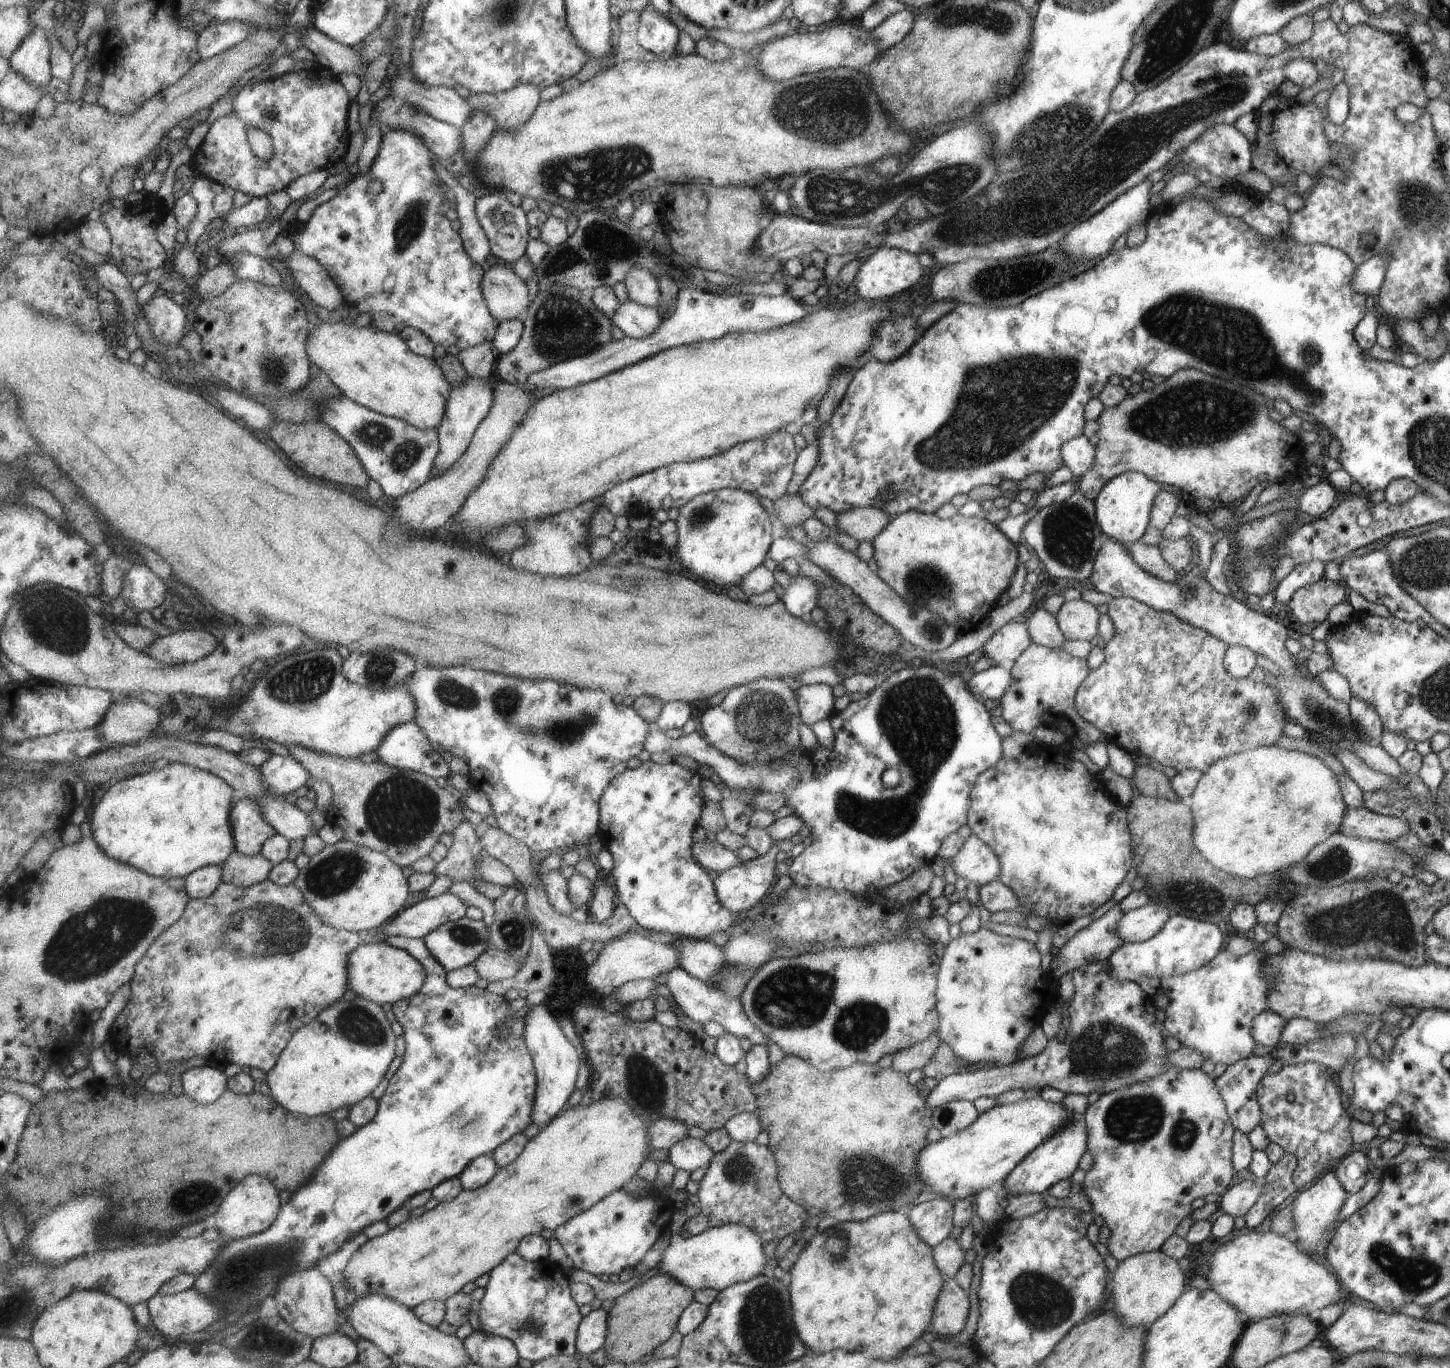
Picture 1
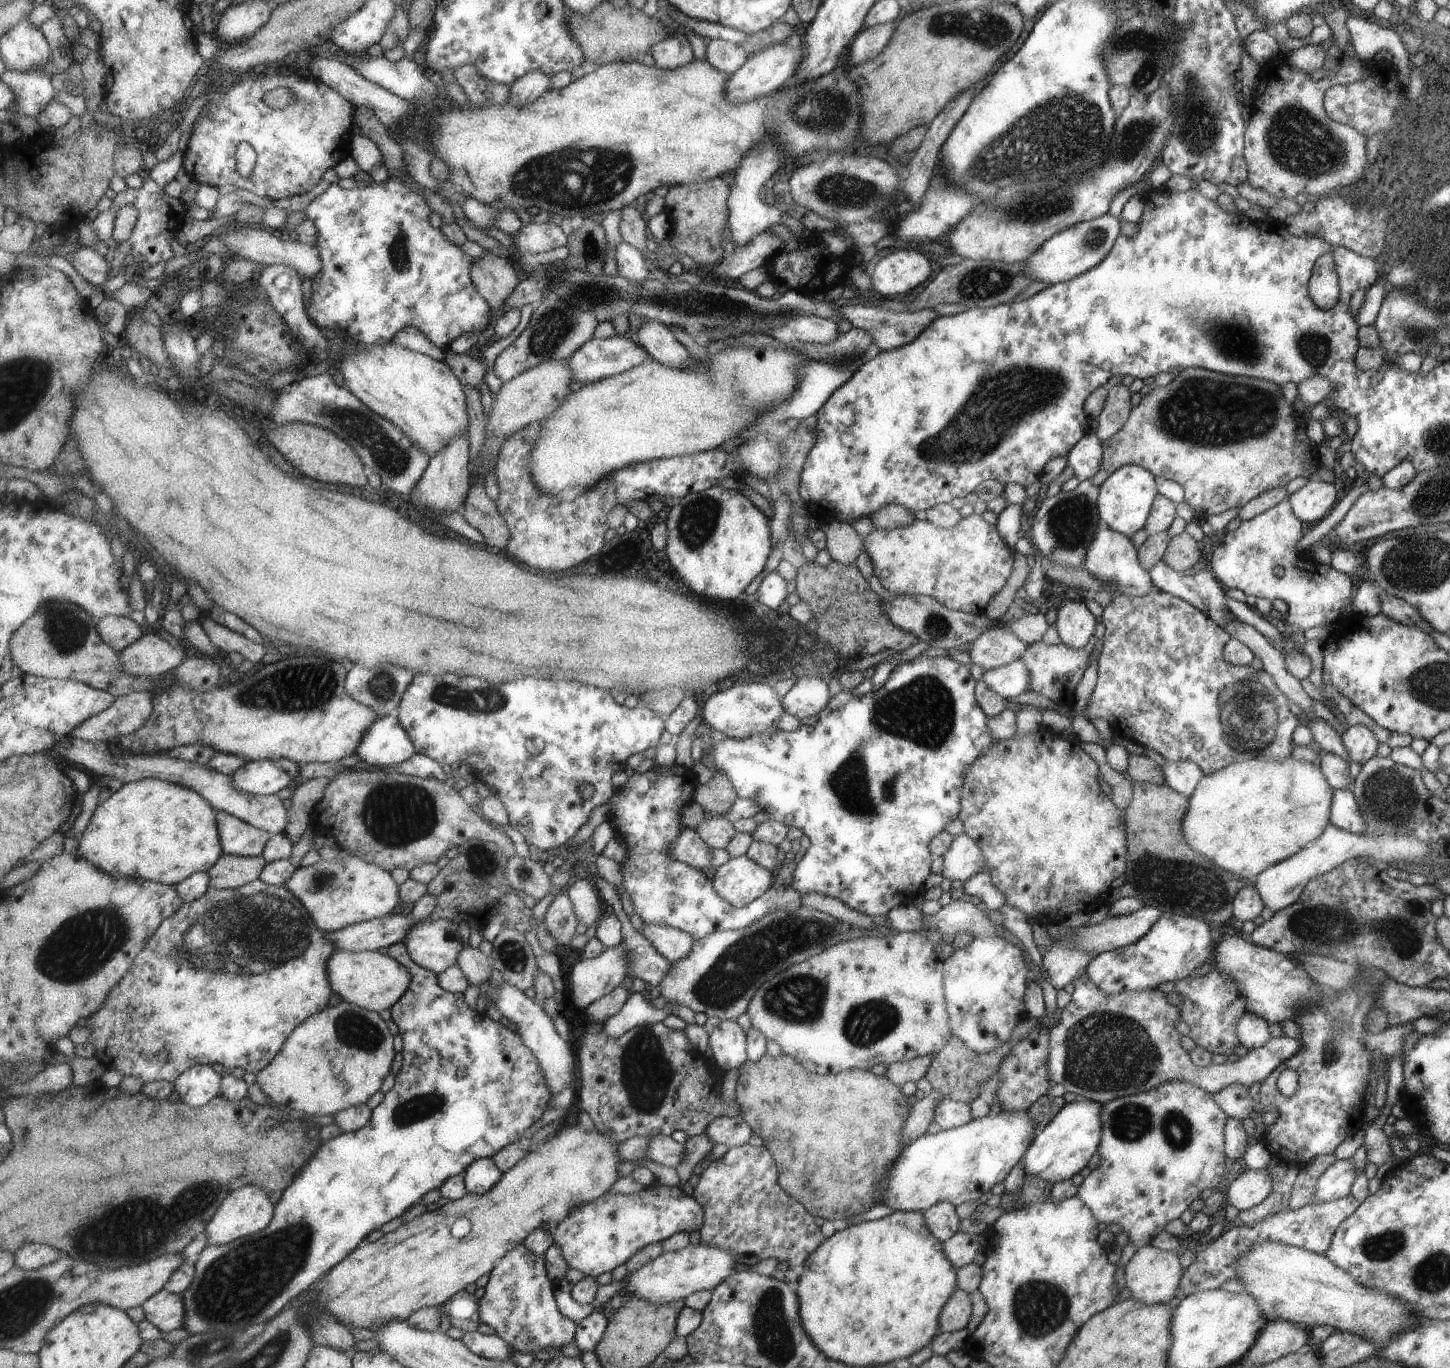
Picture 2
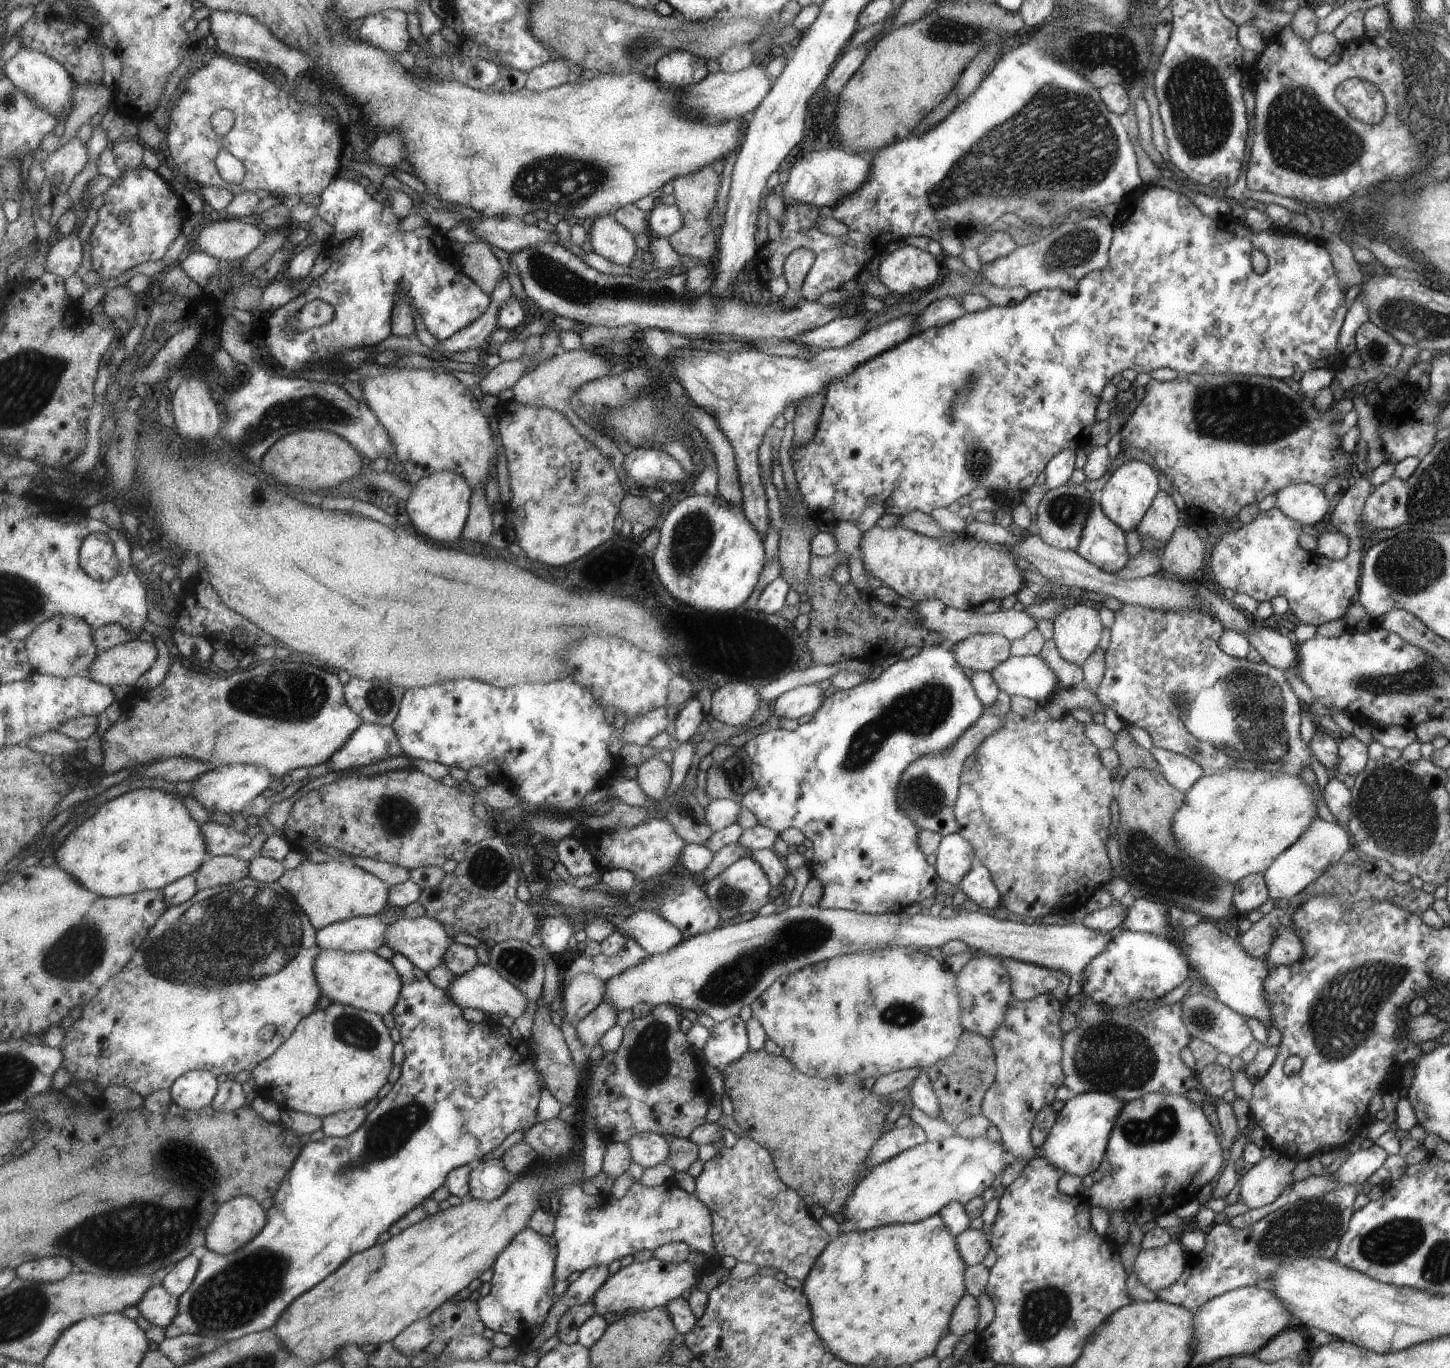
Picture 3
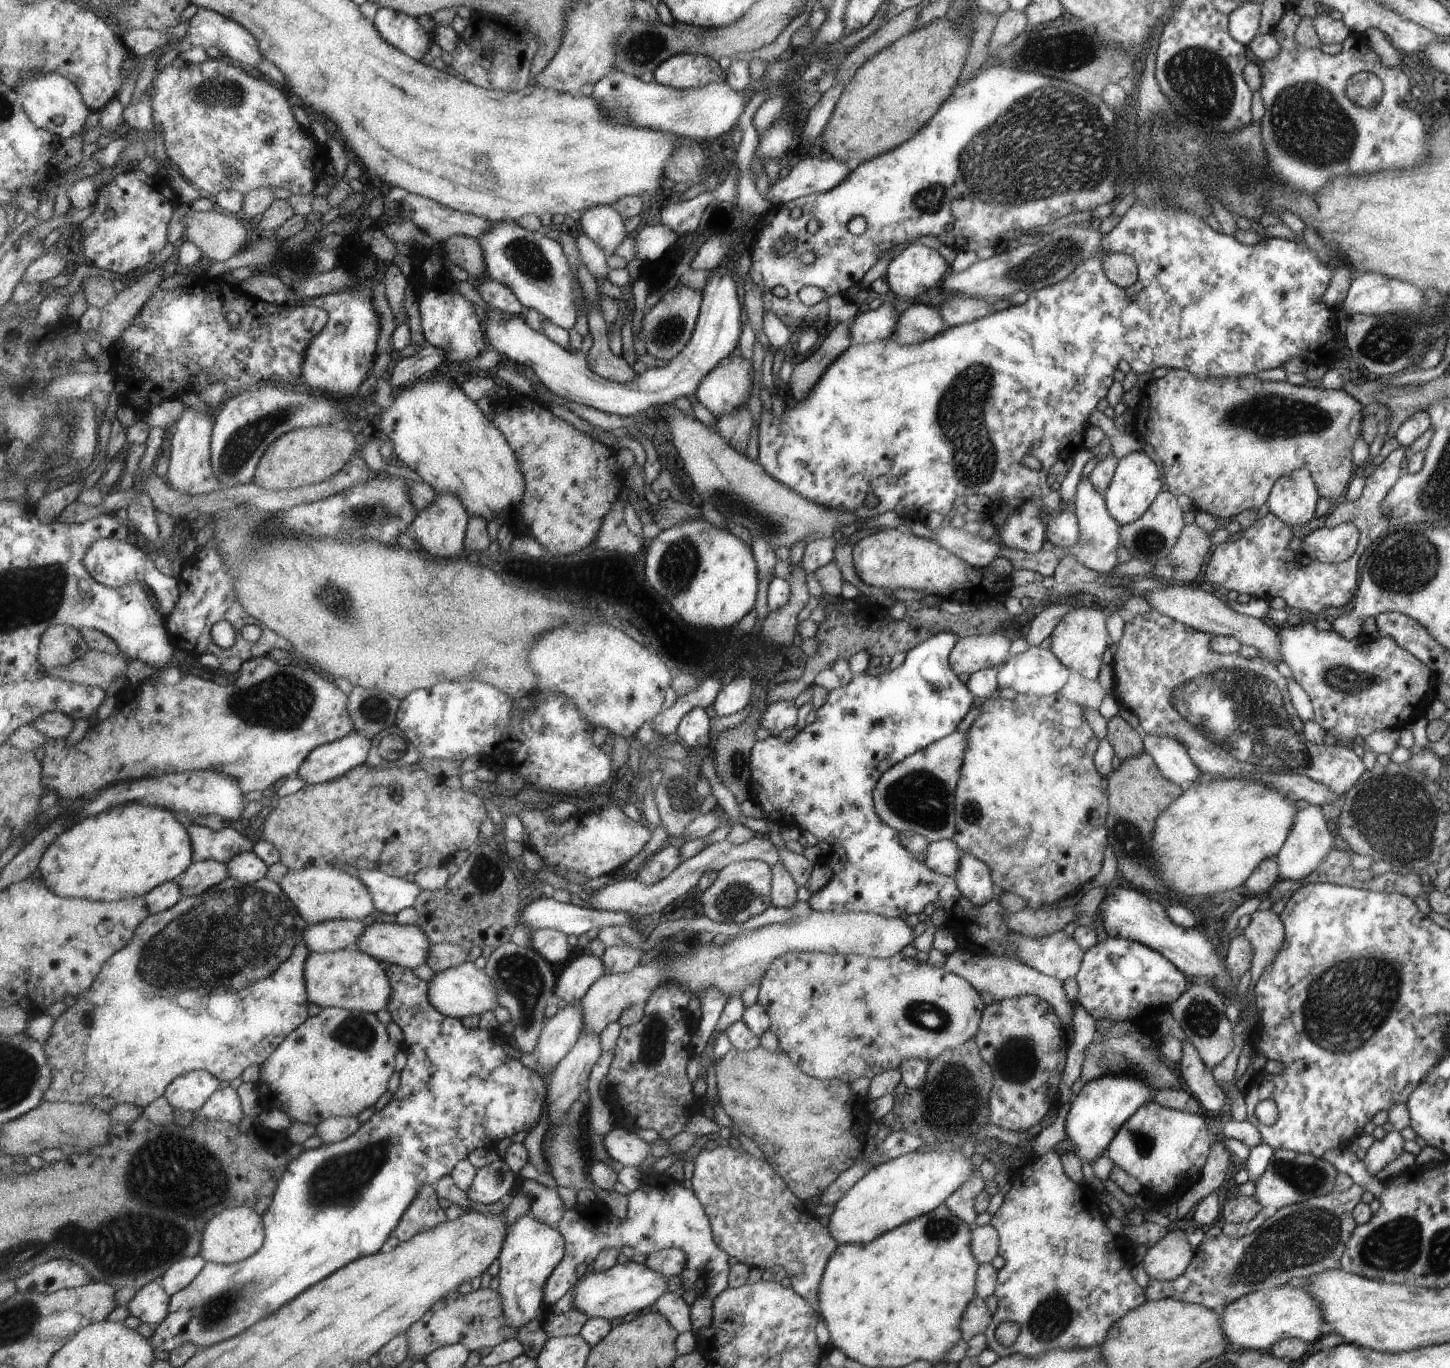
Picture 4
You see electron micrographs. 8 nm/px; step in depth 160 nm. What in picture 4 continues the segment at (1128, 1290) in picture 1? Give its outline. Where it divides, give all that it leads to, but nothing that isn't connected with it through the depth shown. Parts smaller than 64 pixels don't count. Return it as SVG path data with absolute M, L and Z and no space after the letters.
M1184 1230L1167 1231L1142 1259L1142 1266L1149 1279L1168 1281L1181 1275L1190 1264L1191 1247Z

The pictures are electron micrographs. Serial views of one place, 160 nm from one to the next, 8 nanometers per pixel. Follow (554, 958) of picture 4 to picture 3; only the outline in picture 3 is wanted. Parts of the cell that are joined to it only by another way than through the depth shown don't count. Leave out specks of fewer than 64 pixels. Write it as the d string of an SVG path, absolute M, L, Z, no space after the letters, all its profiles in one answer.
M557 914L557 916L545 915L539 932L548 954L555 954L567 950L569 940L576 931L575 926L569 922L567 914Z

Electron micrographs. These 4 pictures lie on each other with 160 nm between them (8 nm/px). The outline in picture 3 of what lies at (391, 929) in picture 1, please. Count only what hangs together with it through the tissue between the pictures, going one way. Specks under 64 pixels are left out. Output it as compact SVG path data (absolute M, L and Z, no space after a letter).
M377 915L340 921L319 931L317 941L323 949L375 951L385 945L389 925Z

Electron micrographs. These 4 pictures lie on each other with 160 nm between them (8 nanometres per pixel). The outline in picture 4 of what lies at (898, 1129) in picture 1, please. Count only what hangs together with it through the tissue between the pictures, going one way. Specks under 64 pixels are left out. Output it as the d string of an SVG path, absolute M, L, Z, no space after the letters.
M761 1045L744 1051L743 1049L736 1049L731 1047L718 1061L714 1061L715 1065L715 1076L717 1080L716 1089L717 1096L720 1105L724 1109L725 1114L732 1120L732 1124L736 1127L736 1130L747 1136L749 1140L753 1140L757 1145L757 1148L765 1154L764 1158L771 1164L771 1168L784 1181L786 1181L787 1188L790 1189L795 1196L799 1197L799 1200L809 1200L811 1196L819 1196L820 1192L825 1188L829 1187L831 1182L838 1178L839 1173L848 1169L860 1156L864 1146L864 1141L867 1138L865 1124L873 1122L870 1120L869 1113L865 1108L865 1102L868 1100L866 1096L854 1093L848 1083L844 1083L839 1079L819 1079L811 1078L807 1074L803 1074L799 1070L798 1065L793 1064L787 1053L777 1051L765 1050Z

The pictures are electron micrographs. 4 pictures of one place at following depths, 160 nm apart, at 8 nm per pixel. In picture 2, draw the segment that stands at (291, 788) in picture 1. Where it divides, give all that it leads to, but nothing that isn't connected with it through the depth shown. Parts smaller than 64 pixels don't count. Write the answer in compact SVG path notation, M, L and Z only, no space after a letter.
M273 759L247 761L231 777L235 790L254 795L275 795L293 780Z

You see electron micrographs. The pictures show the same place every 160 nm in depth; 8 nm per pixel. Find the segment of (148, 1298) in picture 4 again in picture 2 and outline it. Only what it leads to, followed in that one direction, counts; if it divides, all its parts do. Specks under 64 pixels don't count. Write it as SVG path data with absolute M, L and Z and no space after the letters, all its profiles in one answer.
M163 1289L142 1305L146 1310L145 1318L163 1332L183 1328L186 1317L183 1295Z

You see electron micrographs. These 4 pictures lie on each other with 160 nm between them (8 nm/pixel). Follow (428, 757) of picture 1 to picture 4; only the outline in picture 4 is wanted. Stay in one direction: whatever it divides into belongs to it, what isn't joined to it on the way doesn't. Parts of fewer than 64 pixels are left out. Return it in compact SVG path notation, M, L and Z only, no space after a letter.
M351 732L342 739L319 745L307 755L293 778L300 778L309 785L338 779L367 760L371 742L359 732Z

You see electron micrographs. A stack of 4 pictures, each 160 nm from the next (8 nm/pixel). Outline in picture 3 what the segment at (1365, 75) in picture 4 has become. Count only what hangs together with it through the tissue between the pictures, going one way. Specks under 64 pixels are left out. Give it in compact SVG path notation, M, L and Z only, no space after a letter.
M1347 80L1337 84L1333 92L1347 114L1367 126L1379 124L1386 115L1385 98L1374 82Z

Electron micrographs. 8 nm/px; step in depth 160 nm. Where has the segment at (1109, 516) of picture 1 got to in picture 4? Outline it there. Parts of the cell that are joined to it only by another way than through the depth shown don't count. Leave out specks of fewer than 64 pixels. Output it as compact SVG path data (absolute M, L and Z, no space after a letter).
M1133 451L1118 459L1113 476L1103 495L1110 515L1118 521L1119 525L1124 525L1137 520L1157 498L1159 490L1161 490L1161 482L1155 464L1143 451Z

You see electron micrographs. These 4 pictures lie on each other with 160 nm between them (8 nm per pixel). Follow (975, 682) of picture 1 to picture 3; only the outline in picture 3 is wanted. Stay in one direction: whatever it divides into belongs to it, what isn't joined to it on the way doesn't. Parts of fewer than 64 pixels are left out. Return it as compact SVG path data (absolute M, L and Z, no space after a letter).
M1037 655L1010 656L989 674L998 691L1025 697L1040 705L1057 690L1051 668L1047 668Z

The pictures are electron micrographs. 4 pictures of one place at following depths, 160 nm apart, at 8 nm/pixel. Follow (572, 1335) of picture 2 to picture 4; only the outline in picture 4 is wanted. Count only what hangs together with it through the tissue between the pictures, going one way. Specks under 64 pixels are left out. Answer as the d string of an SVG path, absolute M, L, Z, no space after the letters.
M522 1215L513 1224L509 1224L502 1247L498 1258L501 1264L499 1289L508 1323L512 1327L521 1328L533 1318L542 1322L548 1314L544 1304L545 1285L566 1255L566 1238L557 1226Z

